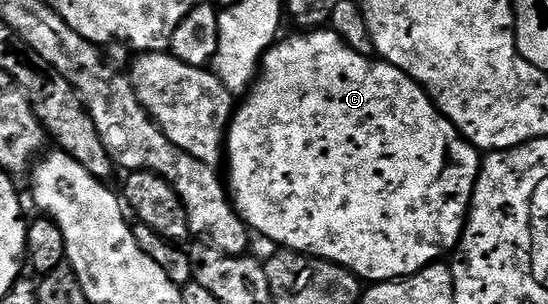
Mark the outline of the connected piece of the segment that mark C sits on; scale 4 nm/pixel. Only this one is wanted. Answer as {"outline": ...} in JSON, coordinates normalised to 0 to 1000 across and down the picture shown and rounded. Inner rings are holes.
{"outline":[[[586,89],[568,102],[542,105],[542,122],[520,118],[482,178],[467,263],[451,296],[445,336],[429,349],[423,398],[416,408],[412,467],[412,618],[431,697],[462,770],[491,780],[504,813],[535,819],[540,832],[560,832],[617,865],[642,888],[659,928],[692,931],[726,924],[770,891],[781,872],[797,868],[818,829],[830,822],[847,766],[847,730],[861,681],[861,645],[880,539],[878,507],[839,441],[816,391],[796,362],[796,342],[783,326],[772,280],[743,253],[726,220],[708,201],[695,201],[653,181],[604,92]]]}

